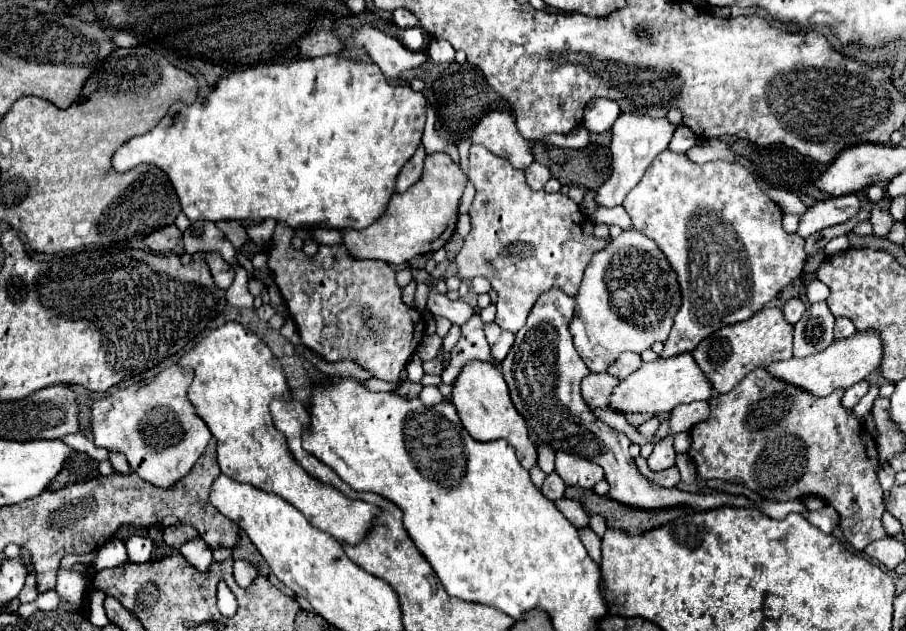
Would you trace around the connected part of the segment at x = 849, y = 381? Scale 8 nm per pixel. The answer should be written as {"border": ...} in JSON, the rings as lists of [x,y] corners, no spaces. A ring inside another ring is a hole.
{"border":[[[855,333],[849,339],[831,343],[825,351],[821,351],[817,355],[809,355],[805,359],[791,357],[787,361],[771,363],[765,369],[771,377],[785,381],[785,383],[791,383],[799,389],[805,389],[805,391],[813,393],[813,397],[827,397],[837,387],[849,389],[851,385],[863,381],[869,373],[877,371],[881,355],[883,355],[883,347],[881,347],[881,337],[877,337],[877,333]]]}

